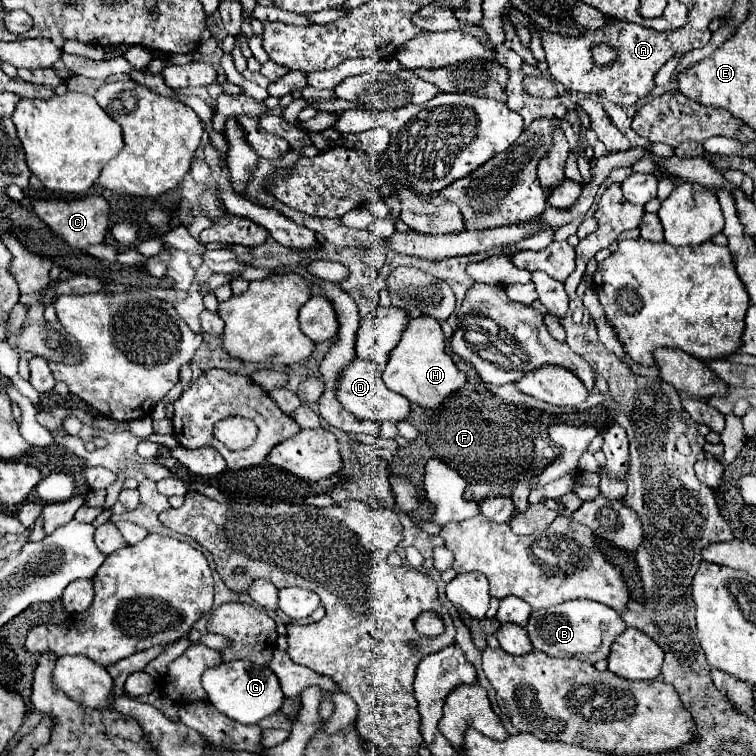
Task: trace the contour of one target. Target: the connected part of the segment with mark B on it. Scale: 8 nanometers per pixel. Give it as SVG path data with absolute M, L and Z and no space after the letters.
M570 600L546 610L530 614L526 624L530 642L534 648L546 652L552 658L578 658L590 664L610 656L610 646L618 634L626 630L626 622L620 614L594 600Z

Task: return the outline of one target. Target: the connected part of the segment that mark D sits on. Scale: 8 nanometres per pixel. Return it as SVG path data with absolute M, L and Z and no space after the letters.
M354 358L348 366L344 366L344 370L340 372L340 376L336 380L336 396L338 396L340 404L360 420L398 422L398 420L404 420L410 412L410 402L404 396L386 388L386 384L382 380L382 368L372 364L370 360L366 362L366 360Z

